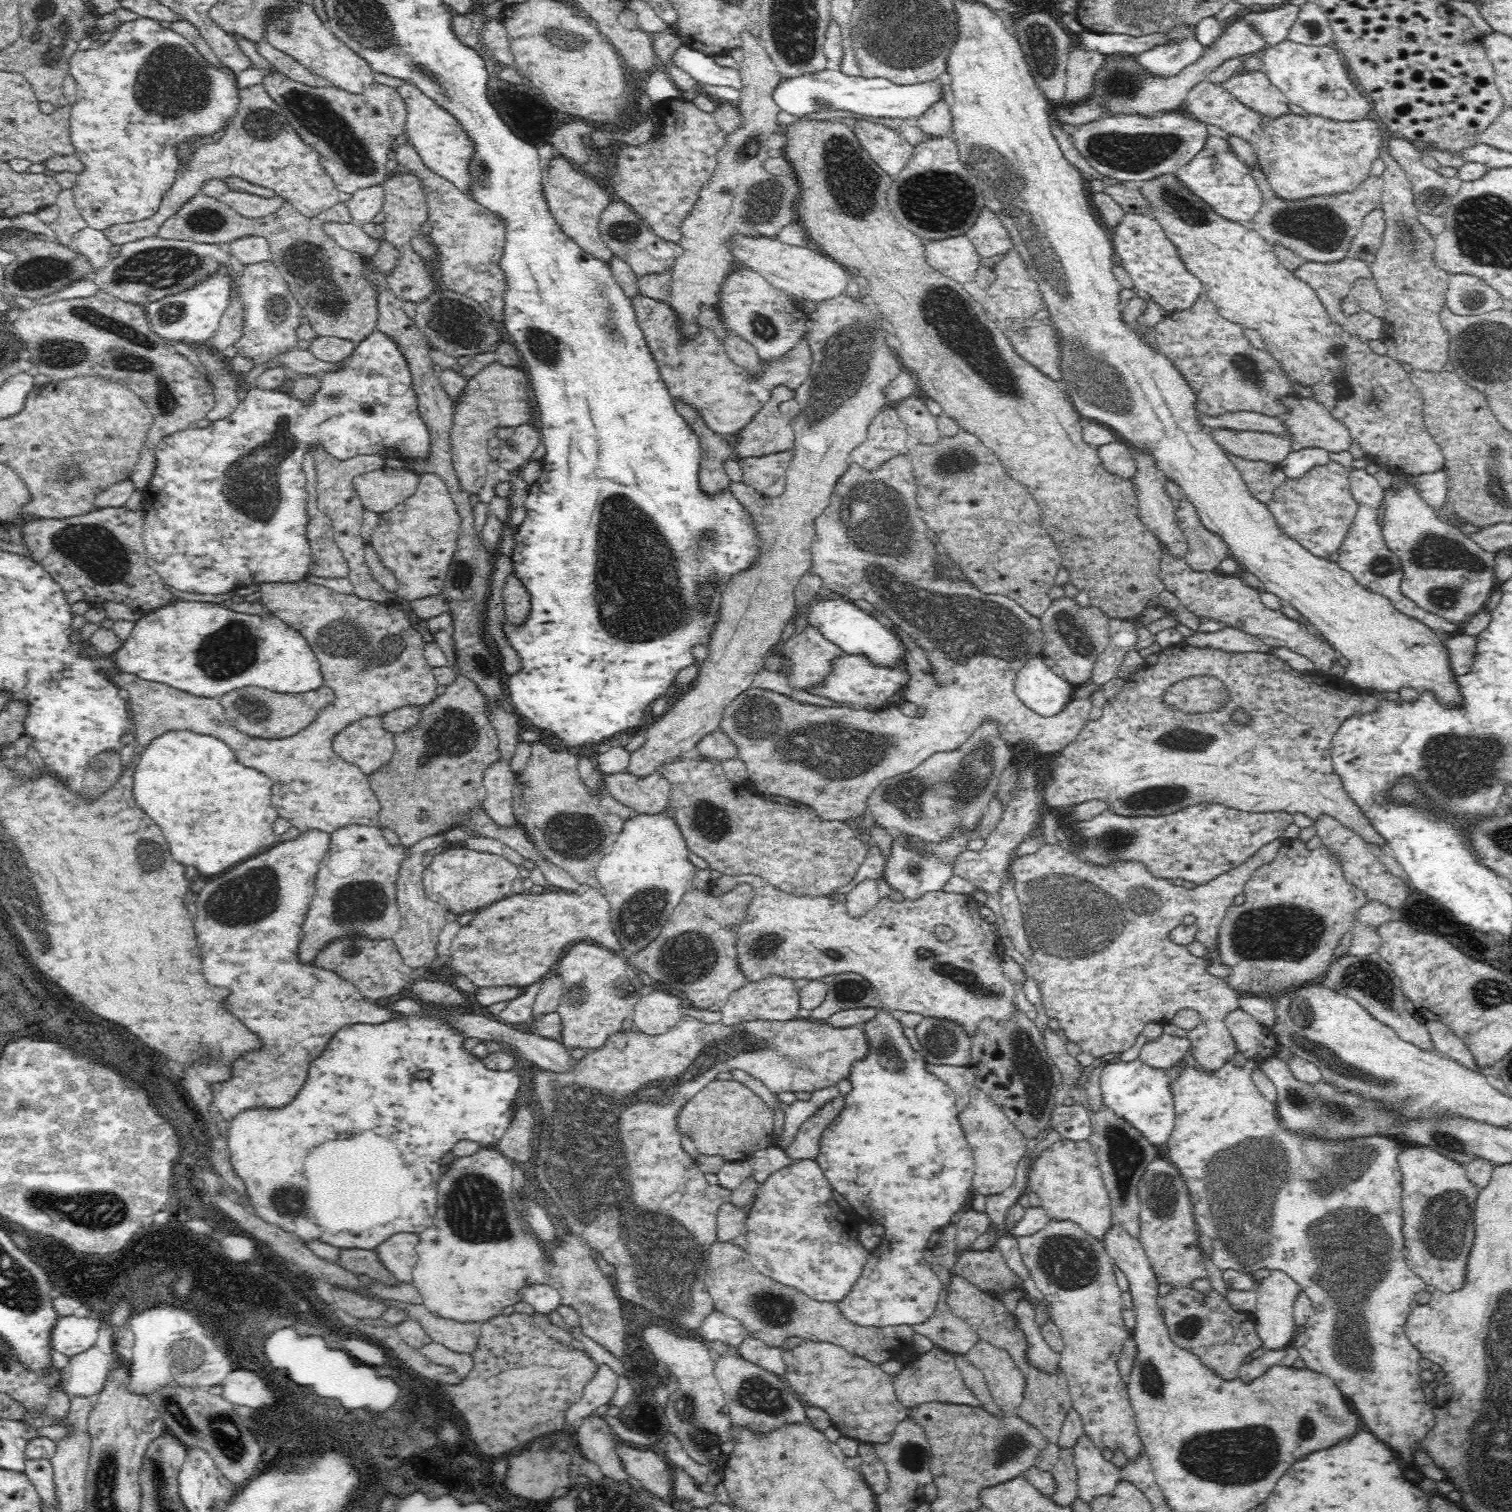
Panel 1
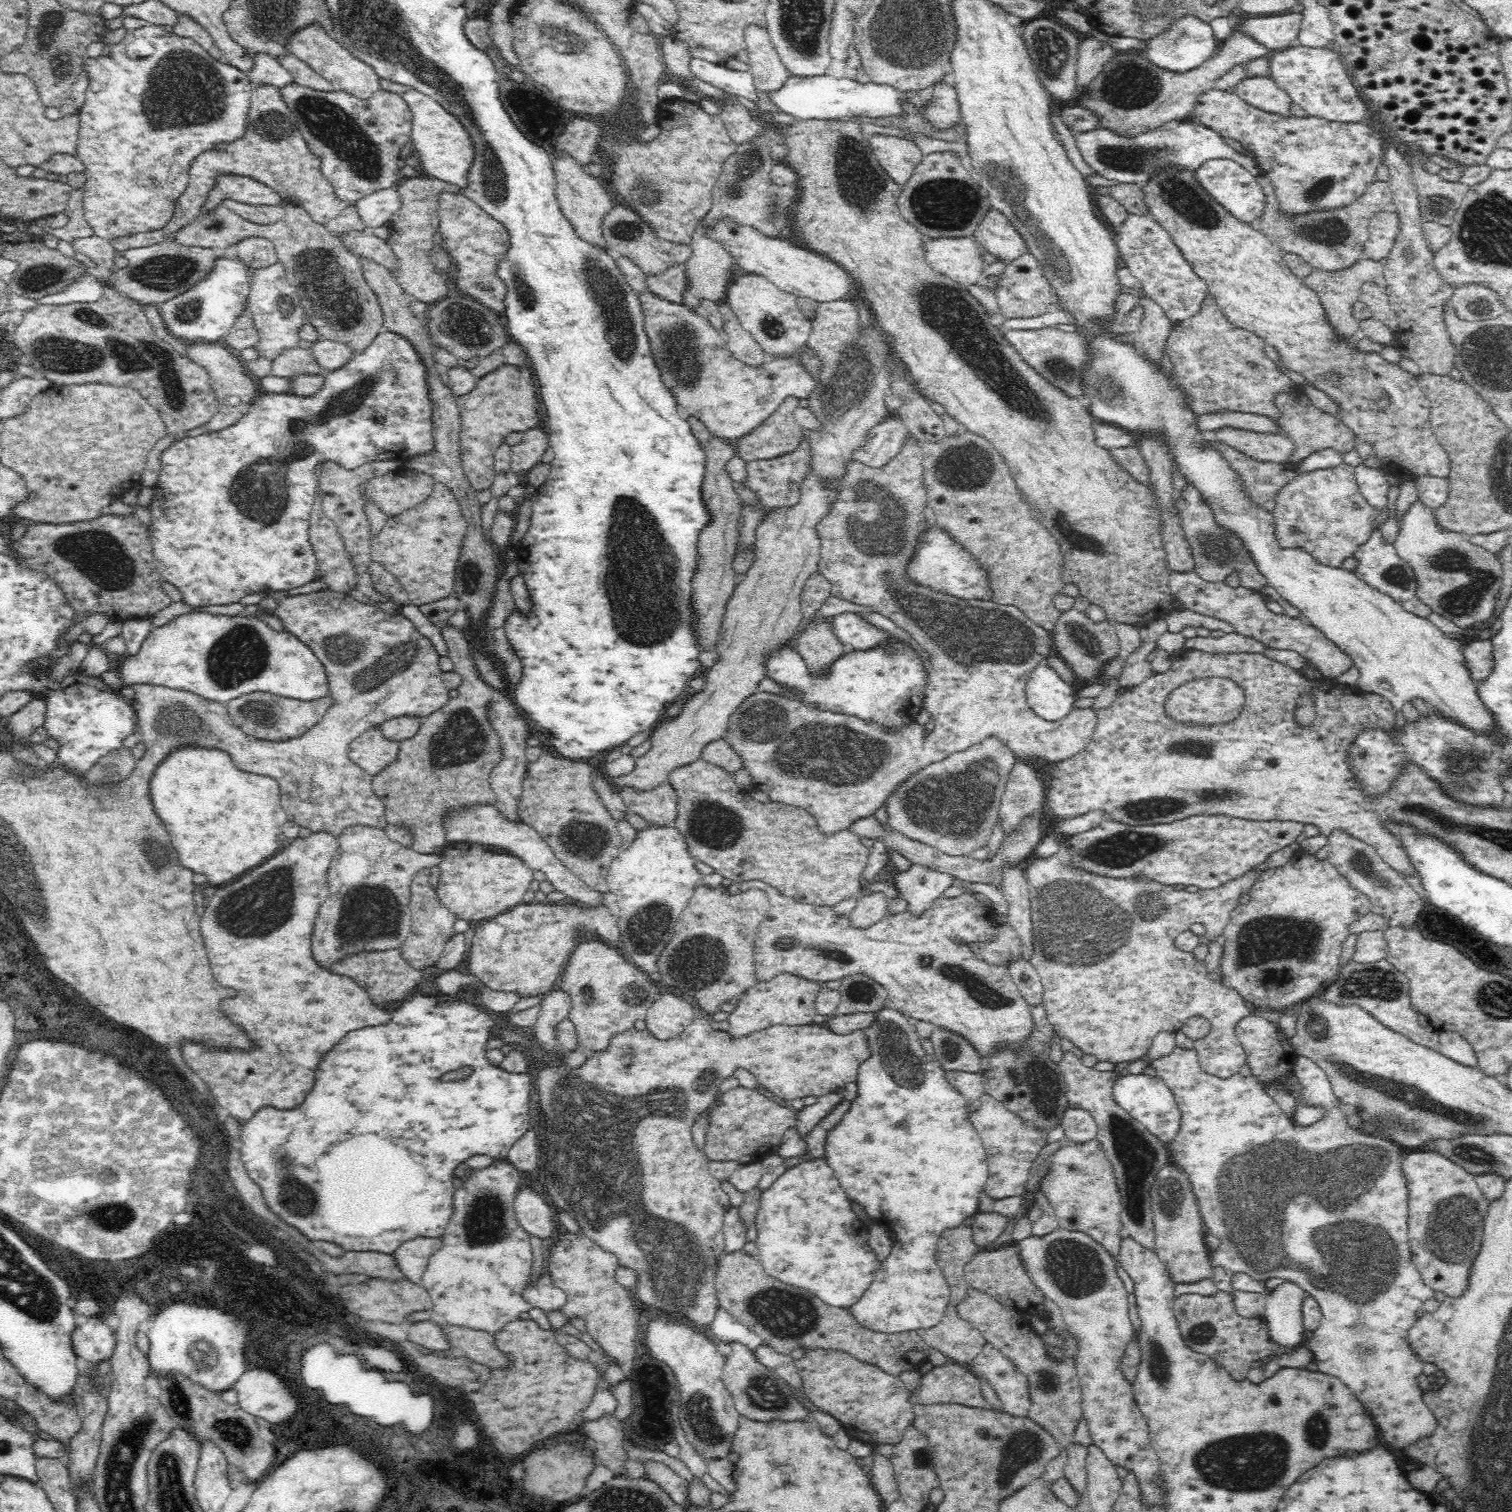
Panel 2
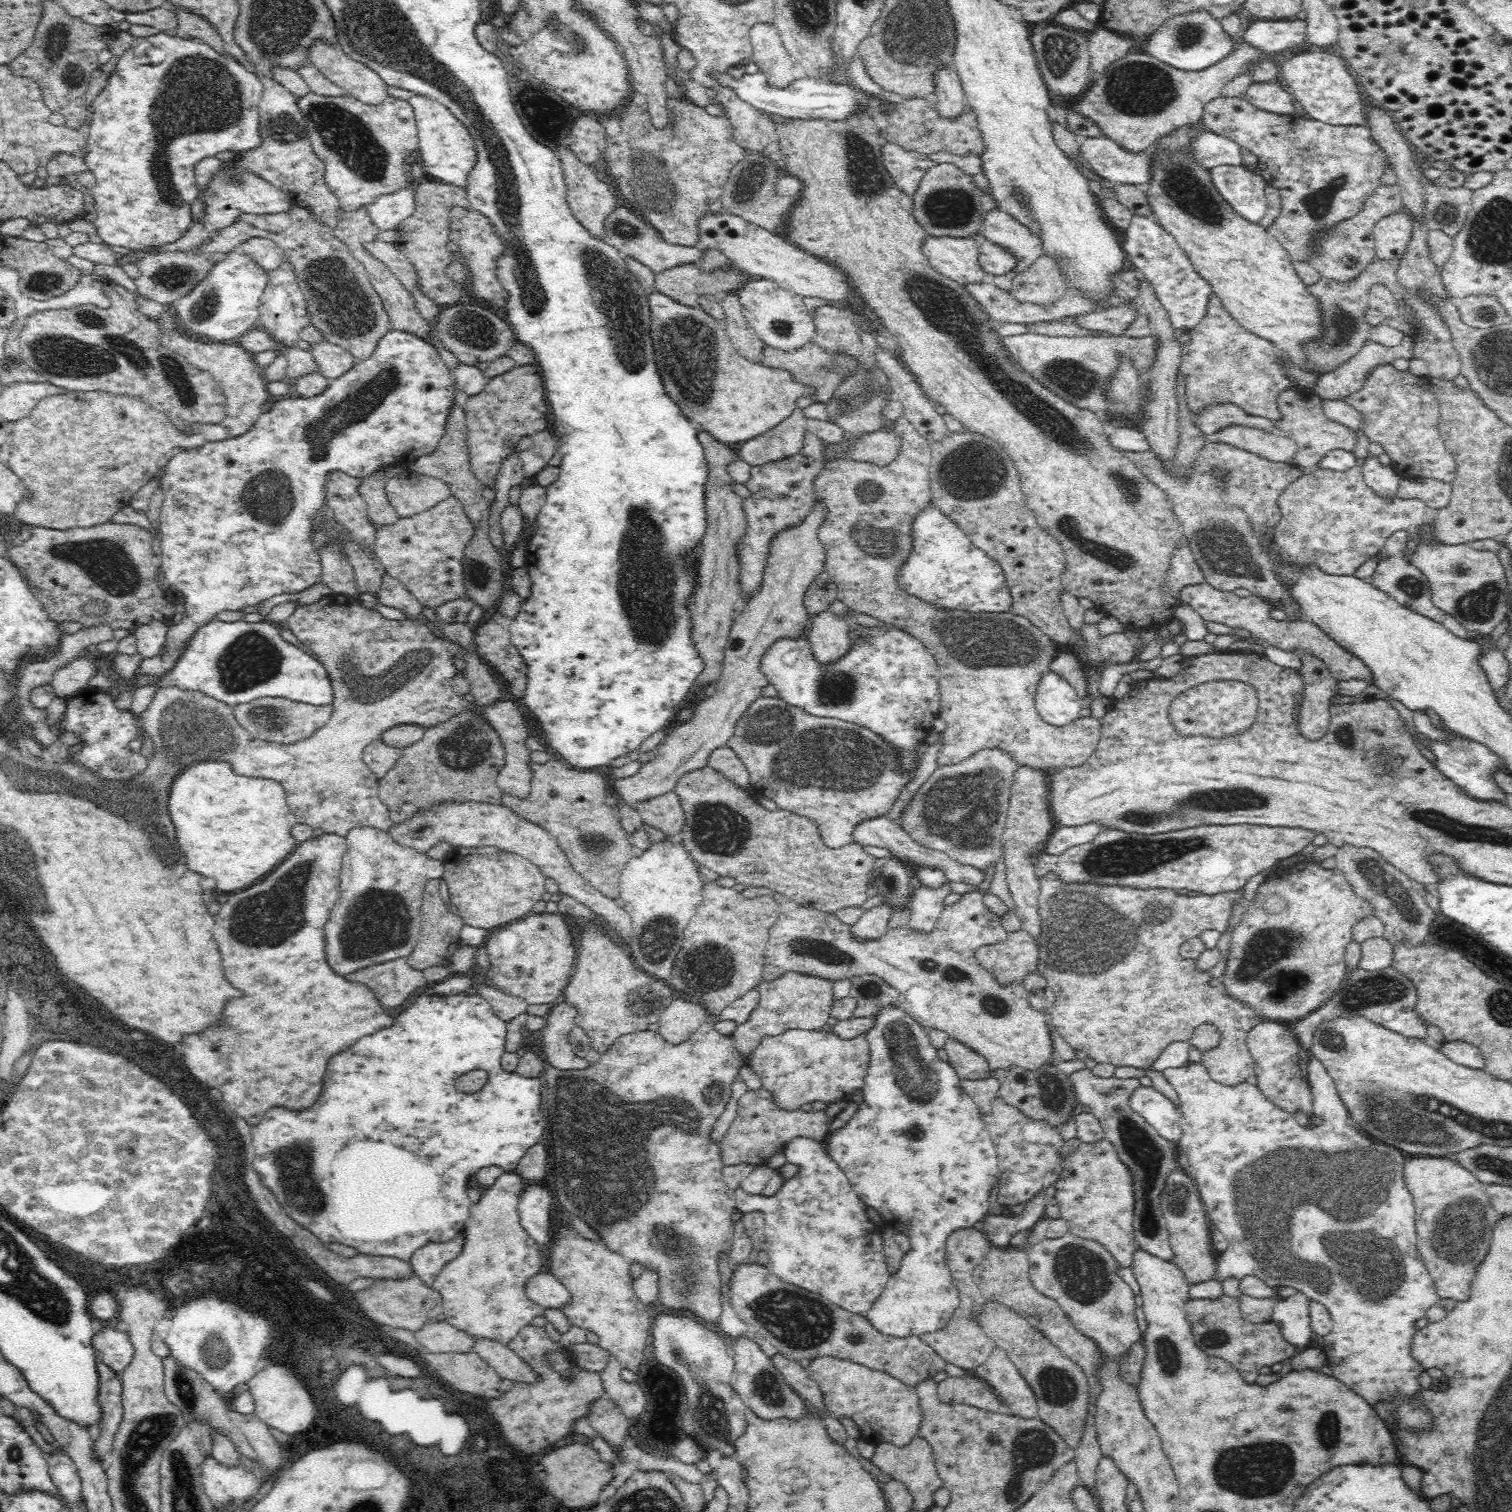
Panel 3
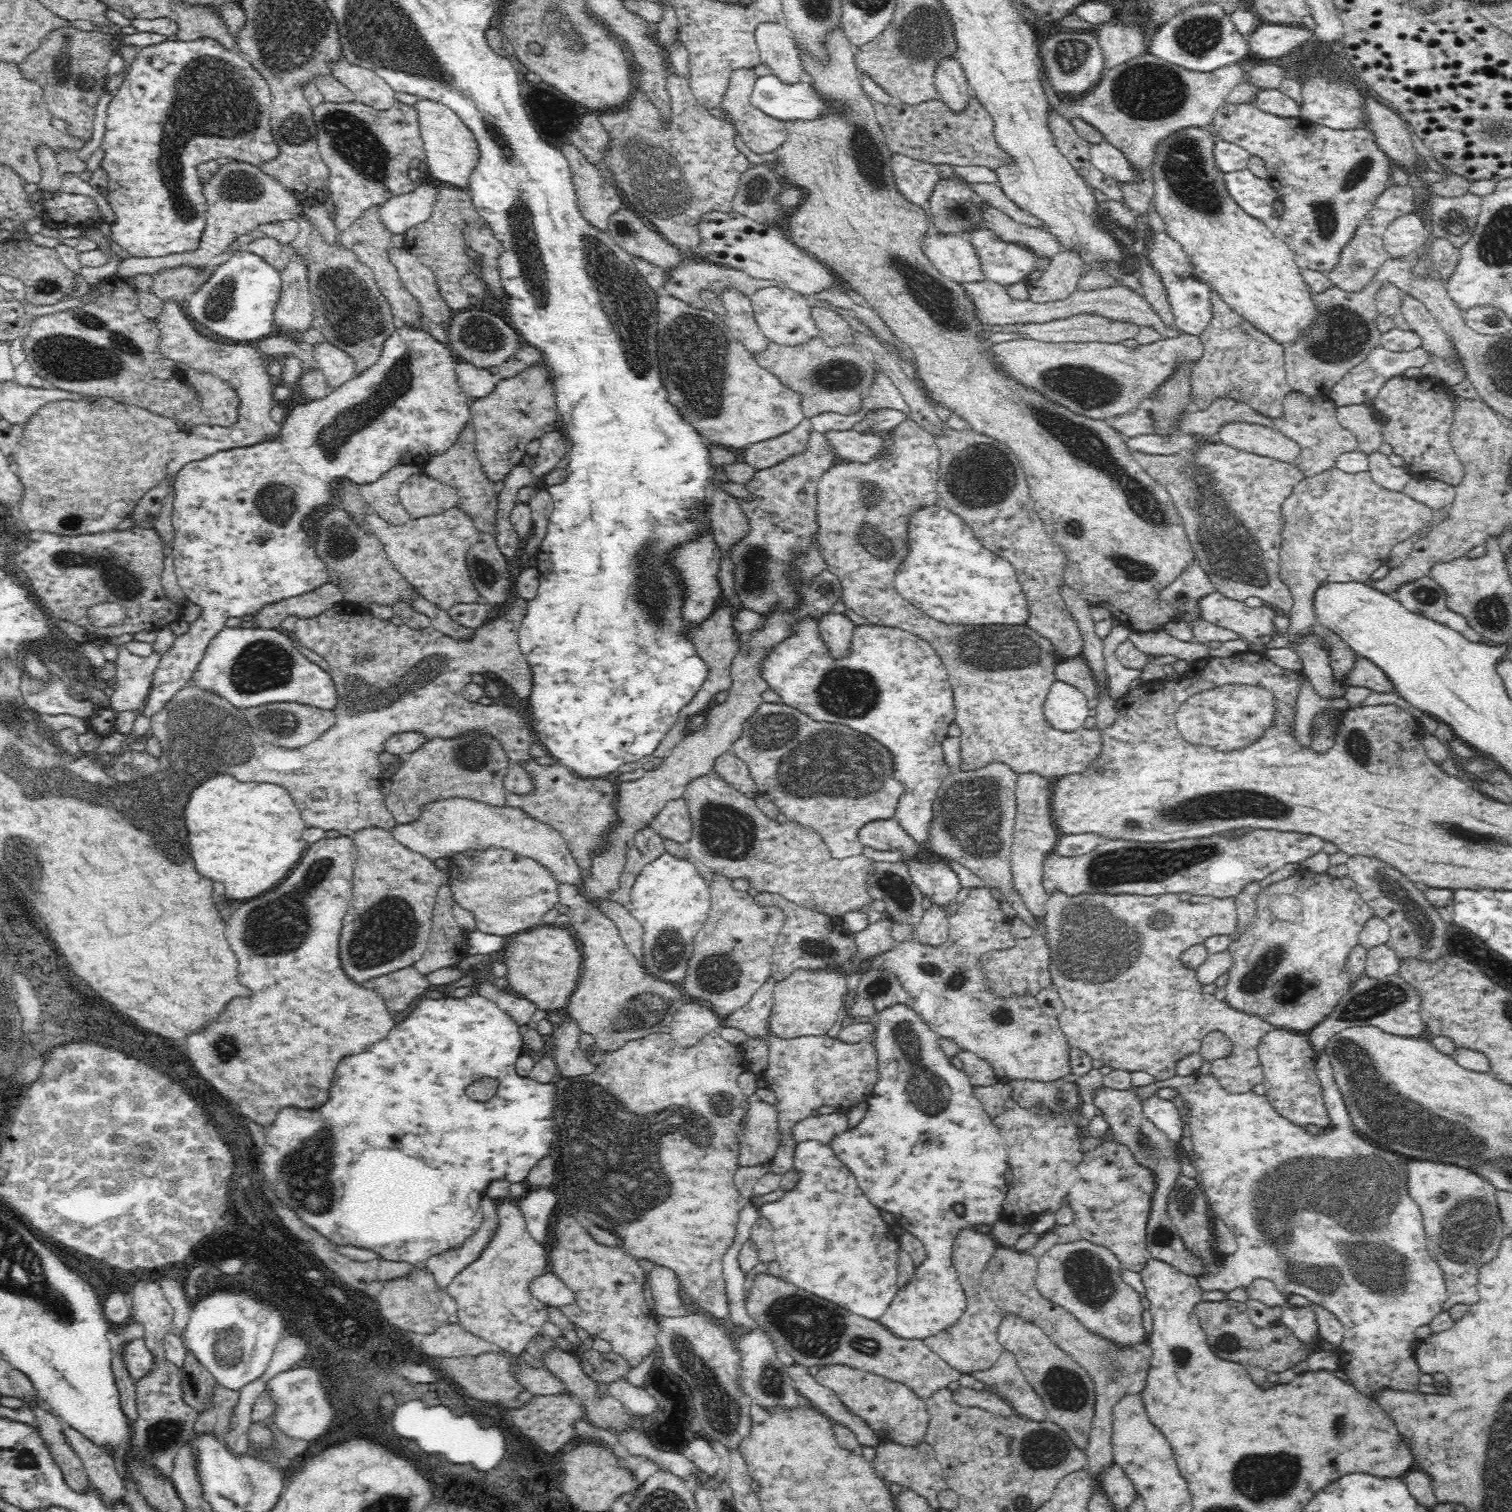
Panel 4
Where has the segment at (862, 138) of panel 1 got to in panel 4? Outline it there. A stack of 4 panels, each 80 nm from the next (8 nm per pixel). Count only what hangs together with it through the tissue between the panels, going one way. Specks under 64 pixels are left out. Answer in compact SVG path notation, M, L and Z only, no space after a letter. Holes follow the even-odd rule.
M894 151L890 158L890 168L897 190L907 200L923 207L925 199L932 192L932 186L940 178L936 164Z

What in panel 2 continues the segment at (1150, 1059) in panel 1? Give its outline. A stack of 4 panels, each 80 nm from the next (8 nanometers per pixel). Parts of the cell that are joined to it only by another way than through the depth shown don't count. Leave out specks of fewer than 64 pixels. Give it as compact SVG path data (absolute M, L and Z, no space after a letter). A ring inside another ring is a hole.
M1177 1045L1166 1056L1152 1058L1150 1060L1150 1068L1168 1085L1180 1111L1180 1128L1177 1131L1176 1138L1168 1144L1168 1147L1170 1147L1170 1158L1172 1158L1172 1164L1175 1167L1180 1167L1190 1181L1192 1193L1196 1197L1198 1212L1203 1224L1203 1236L1212 1234L1218 1240L1218 1248L1216 1250L1207 1250L1212 1266L1211 1278L1220 1278L1221 1268L1229 1276L1236 1274L1236 1272L1242 1272L1254 1279L1263 1278L1267 1283L1270 1283L1271 1280L1290 1279L1290 1281L1296 1283L1310 1294L1318 1303L1322 1317L1316 1322L1316 1326L1312 1327L1312 1330L1304 1330L1304 1338L1299 1342L1298 1346L1309 1352L1310 1362L1314 1362L1316 1370L1340 1378L1350 1388L1350 1392L1360 1400L1360 1406L1362 1406L1364 1414L1368 1414L1368 1418L1372 1418L1372 1426L1376 1426L1376 1438L1380 1438L1380 1442L1387 1448L1398 1452L1405 1446L1414 1444L1420 1438L1431 1435L1437 1428L1437 1419L1428 1407L1428 1402L1424 1402L1424 1389L1420 1388L1420 1370L1424 1362L1420 1360L1418 1353L1412 1349L1412 1343L1408 1340L1408 1329L1416 1320L1416 1315L1422 1303L1430 1298L1434 1298L1434 1290L1423 1283L1423 1280L1414 1271L1412 1261L1409 1258L1407 1237L1408 1190L1405 1184L1404 1173L1401 1169L1401 1160L1403 1159L1400 1150L1401 1146L1396 1145L1392 1141L1378 1138L1376 1140L1380 1140L1380 1142L1370 1146L1370 1136L1364 1136L1364 1134L1360 1134L1360 1132L1350 1128L1348 1118L1345 1118L1345 1114L1342 1114L1341 1110L1337 1109L1336 1102L1338 1102L1338 1098L1331 1091L1330 1081L1326 1073L1317 1064L1314 1064L1312 1060L1300 1055L1292 1054L1289 1058L1289 1065L1302 1087L1304 1101L1310 1103L1310 1105L1324 1105L1326 1107L1326 1116L1319 1120L1317 1124L1296 1126L1282 1111L1282 1107L1264 1091L1264 1087L1254 1073L1250 1074L1250 1076L1242 1076L1240 1072L1235 1072L1225 1077L1218 1077L1204 1072L1198 1064L1194 1048L1182 1048L1182 1046ZM1362 1144L1368 1144L1368 1146ZM1245 1154L1246 1156L1242 1156ZM1294 1196L1300 1196L1298 1202L1294 1200ZM1324 1198L1328 1200L1326 1208L1324 1207ZM1330 1203L1340 1211L1330 1210L1328 1208ZM1298 1218L1302 1218L1302 1220L1298 1220ZM1319 1228L1320 1230L1316 1230ZM1374 1228L1380 1228L1380 1230L1374 1230ZM1334 1290L1344 1290L1344 1292L1336 1294Z

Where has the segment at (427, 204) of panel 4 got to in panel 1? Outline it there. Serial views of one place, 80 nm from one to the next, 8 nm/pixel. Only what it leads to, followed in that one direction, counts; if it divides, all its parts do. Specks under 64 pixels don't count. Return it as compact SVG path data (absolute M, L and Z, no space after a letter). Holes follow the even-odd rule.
M368 186L353 192L351 198L343 202L352 221L357 224L365 224L374 222L373 218L376 213L382 210L382 188L380 186Z

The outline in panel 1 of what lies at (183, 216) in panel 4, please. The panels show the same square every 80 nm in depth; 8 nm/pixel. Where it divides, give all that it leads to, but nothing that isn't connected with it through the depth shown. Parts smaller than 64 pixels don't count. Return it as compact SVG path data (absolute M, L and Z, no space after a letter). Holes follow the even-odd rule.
M137 15L135 19L119 21L118 26L113 30L114 34L102 42L102 44L94 44L91 48L86 50L76 49L68 58L68 74L69 80L76 84L74 91L77 93L76 102L70 104L70 118L68 124L70 126L70 138L74 147L76 147L76 155L85 165L82 173L78 173L76 184L70 188L72 190L72 199L74 199L74 206L78 208L80 214L86 220L90 227L103 231L104 227L112 223L119 223L122 221L137 222L144 220L160 207L160 196L172 186L174 178L178 176L178 160L173 152L173 144L198 133L204 138L212 138L222 128L228 124L228 120L236 114L238 104L240 102L240 93L238 93L238 86L236 85L236 75L229 69L223 70L220 68L213 68L196 52L196 49L180 34L174 32L171 28L164 28L160 21Z

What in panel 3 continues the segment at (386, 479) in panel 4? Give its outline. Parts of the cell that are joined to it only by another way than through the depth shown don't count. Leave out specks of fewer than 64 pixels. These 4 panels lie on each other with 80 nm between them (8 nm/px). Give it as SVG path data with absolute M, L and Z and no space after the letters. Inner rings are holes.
M378 471L375 475L366 476L359 486L359 493L366 503L367 517L378 529L400 518L387 503L383 493L385 480L386 476L381 476Z

